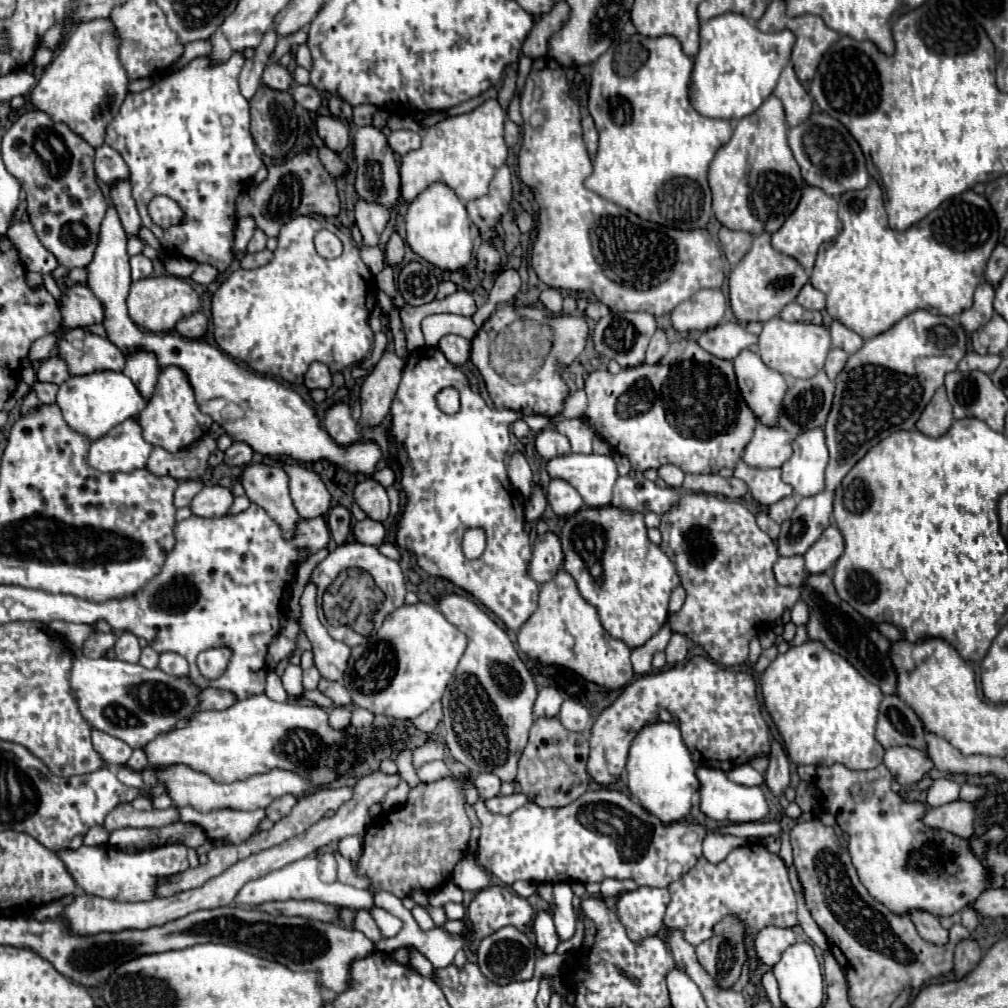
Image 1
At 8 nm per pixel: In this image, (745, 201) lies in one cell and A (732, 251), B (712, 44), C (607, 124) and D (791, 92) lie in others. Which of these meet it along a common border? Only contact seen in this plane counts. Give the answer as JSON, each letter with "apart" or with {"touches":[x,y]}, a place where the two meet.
{"A":{"touches":[735,230]},"B":{"touches":[755,110]},"C":{"touches":[708,169]},"D":{"touches":[783,108]}}

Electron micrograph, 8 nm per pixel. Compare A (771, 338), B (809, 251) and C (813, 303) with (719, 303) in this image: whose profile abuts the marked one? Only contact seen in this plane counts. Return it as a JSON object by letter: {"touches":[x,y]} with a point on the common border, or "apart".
{"A":"apart","B":"apart","C":"apart"}

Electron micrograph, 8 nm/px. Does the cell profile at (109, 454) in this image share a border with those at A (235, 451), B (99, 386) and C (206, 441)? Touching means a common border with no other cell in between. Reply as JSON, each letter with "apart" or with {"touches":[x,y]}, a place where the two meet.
{"A":"apart","B":{"touches":[113,427]},"C":{"touches":[149,456]}}

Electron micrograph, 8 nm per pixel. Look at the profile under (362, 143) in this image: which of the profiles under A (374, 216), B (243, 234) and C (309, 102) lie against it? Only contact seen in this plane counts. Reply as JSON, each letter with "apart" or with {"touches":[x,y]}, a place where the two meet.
{"A":{"touches":[376,202]},"B":"apart","C":"apart"}

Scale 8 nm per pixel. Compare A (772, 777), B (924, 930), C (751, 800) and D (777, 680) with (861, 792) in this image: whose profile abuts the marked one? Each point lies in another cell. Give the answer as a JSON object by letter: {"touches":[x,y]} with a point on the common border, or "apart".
{"A":"apart","B":{"touches":[922,909]},"C":"apart","D":{"touches":[847,767]}}

